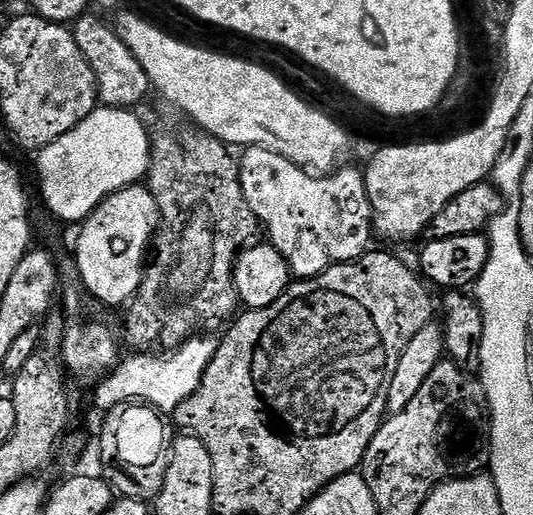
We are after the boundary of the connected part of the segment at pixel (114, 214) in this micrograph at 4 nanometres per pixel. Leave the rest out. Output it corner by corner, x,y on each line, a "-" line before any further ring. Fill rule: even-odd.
131,186
104,198
81,225
76,245
80,278
84,278
84,287
100,302
126,306
134,299
142,285
148,249
159,223
156,198
152,198
149,187

